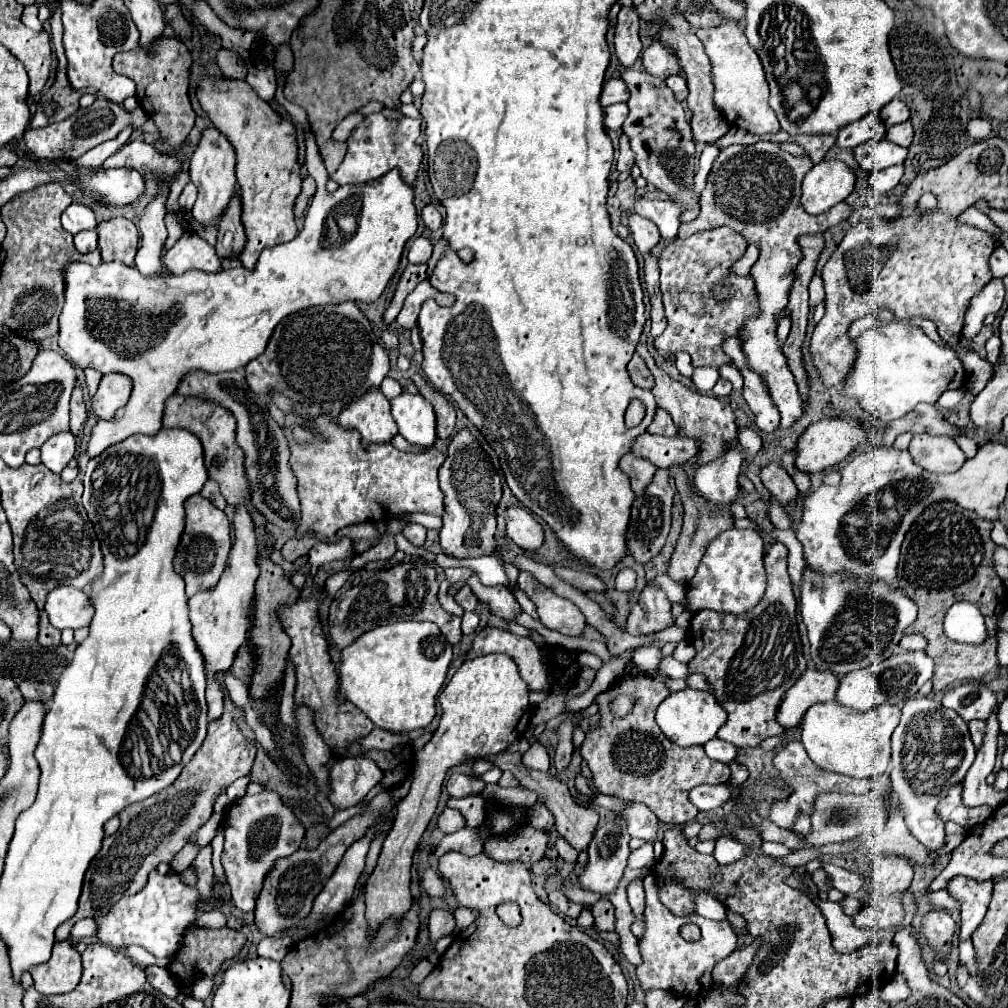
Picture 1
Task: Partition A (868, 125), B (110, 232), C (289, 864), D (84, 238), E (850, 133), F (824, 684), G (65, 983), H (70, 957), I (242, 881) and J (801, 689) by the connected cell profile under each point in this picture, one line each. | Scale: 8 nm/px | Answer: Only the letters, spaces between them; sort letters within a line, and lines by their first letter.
A E
B
C
D
F J
G H
I

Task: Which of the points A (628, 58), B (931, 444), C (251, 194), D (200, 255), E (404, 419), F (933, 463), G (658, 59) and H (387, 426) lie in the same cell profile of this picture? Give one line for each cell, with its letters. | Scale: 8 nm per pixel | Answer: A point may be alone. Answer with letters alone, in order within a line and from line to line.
A
B F
C
D
E
G
H

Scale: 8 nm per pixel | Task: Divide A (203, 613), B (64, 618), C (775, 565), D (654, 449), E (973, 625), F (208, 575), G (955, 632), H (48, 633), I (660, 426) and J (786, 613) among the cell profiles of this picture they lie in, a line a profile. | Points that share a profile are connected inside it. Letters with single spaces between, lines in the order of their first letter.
A
B
C J
D
E G
F
H
I

